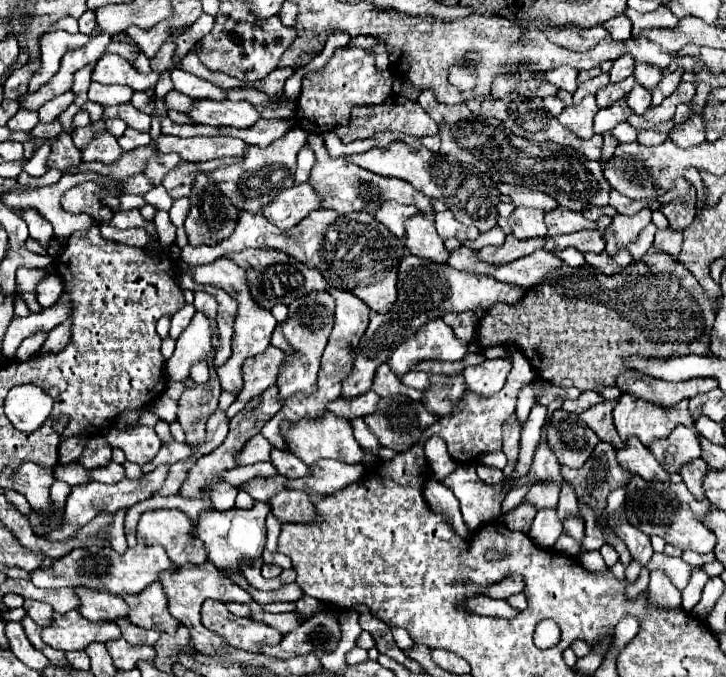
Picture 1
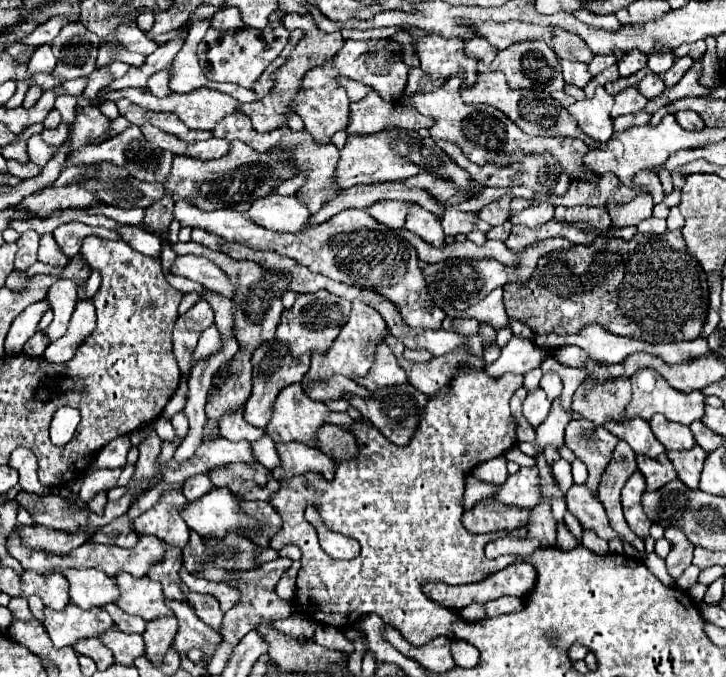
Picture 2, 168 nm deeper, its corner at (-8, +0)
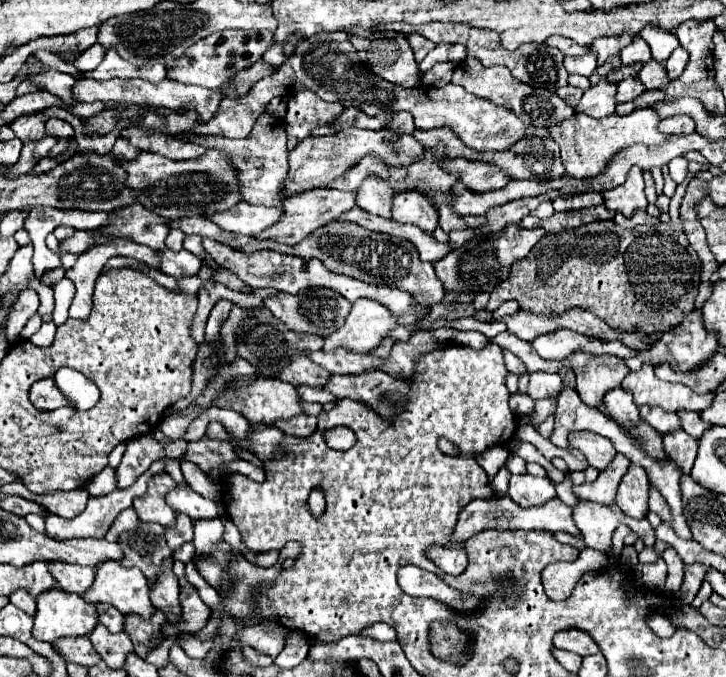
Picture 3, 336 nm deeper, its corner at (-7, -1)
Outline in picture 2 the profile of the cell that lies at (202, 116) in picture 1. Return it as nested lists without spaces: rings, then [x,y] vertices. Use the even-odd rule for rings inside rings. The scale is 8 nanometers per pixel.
[[[126,88],[126,90],[112,90],[112,92],[106,92],[106,98],[108,100],[120,100],[120,98],[128,98],[132,100],[134,104],[146,108],[146,110],[154,110],[154,112],[172,112],[176,114],[188,128],[194,128],[194,130],[212,130],[224,116],[228,114],[234,114],[236,112],[236,106],[238,102],[228,96],[228,94],[222,94],[214,88],[196,88],[188,94],[176,94],[172,92],[170,96],[164,96],[164,98],[156,98],[150,90],[146,88]]]

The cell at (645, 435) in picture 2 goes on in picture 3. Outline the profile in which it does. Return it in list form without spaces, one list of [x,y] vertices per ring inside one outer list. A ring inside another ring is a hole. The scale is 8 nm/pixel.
[[[621,387],[611,389],[605,399],[603,399],[609,415],[613,417],[613,421],[617,421],[621,427],[625,427],[627,431],[631,431],[635,425],[641,423],[641,415],[637,405],[633,403],[633,397],[623,391]]]

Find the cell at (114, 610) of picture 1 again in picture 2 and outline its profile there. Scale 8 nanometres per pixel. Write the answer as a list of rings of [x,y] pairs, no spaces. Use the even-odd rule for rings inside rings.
[[[66,570],[70,600],[80,608],[102,608],[118,598],[118,588],[110,576],[98,570]]]

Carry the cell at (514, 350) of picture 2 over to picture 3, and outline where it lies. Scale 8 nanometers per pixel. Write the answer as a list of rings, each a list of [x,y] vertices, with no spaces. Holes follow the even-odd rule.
[[[561,329],[557,333],[549,333],[549,335],[537,337],[531,343],[531,347],[545,361],[563,361],[563,359],[571,357],[577,351],[585,351],[585,353],[593,353],[593,355],[611,353],[611,355],[617,355],[621,359],[635,355],[635,351],[625,347],[621,341],[609,341],[607,343],[607,341],[585,337],[585,335],[567,331],[567,329]]]

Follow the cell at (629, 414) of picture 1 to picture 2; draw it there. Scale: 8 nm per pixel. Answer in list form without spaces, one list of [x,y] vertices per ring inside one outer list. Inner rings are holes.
[[[642,368],[630,380],[632,380],[632,398],[626,406],[626,418],[640,416],[644,420],[650,420],[650,416],[660,412],[668,420],[689,426],[694,420],[700,420],[704,416],[704,396],[702,396],[702,392],[688,392],[688,394],[678,392],[676,388],[670,388],[670,384],[666,384],[666,380],[654,368]]]

